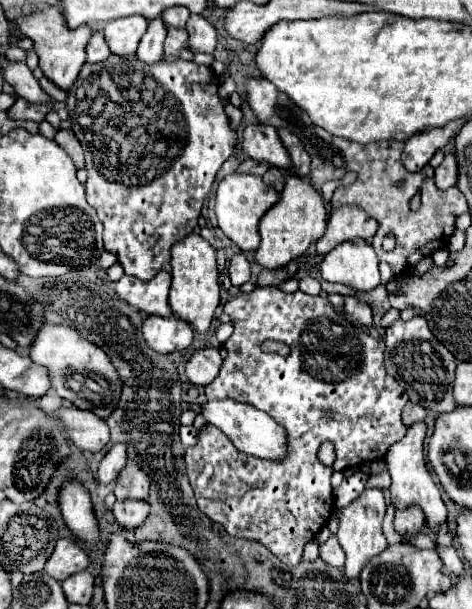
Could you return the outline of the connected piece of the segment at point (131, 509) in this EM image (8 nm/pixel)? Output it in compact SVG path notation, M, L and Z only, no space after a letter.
M127 500L127 502L117 502L113 508L113 516L115 522L119 526L123 526L125 530L135 530L139 528L145 518L149 514L149 506L147 502L135 502L135 500Z

